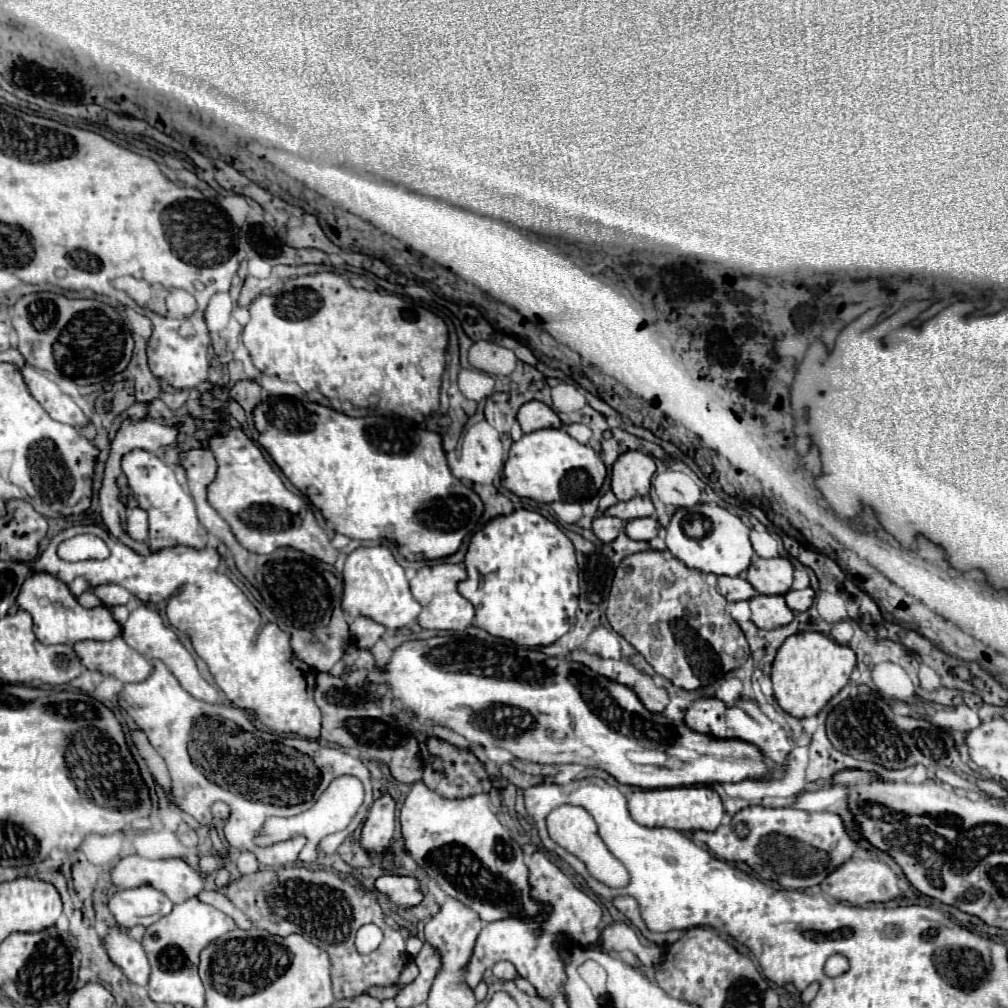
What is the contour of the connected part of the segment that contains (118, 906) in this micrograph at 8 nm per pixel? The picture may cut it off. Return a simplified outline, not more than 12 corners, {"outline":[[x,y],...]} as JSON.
{"outline":[[149,885],[117,891],[117,925],[151,925],[171,913],[171,899]]}

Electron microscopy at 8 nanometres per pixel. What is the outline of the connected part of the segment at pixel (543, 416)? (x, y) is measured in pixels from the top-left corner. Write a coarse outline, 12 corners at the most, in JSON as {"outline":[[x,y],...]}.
{"outline":[[541,401],[517,413],[523,433],[563,427],[557,413]]}

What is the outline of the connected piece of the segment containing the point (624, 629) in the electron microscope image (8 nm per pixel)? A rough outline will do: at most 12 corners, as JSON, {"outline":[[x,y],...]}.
{"outline":[[659,551],[619,563],[607,619],[687,691],[749,657],[727,599]]}

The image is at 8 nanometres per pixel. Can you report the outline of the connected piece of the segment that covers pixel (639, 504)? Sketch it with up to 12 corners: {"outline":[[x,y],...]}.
{"outline":[[633,497],[605,511],[605,515],[633,521],[655,515],[649,497]]}

